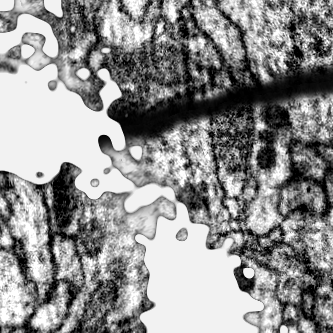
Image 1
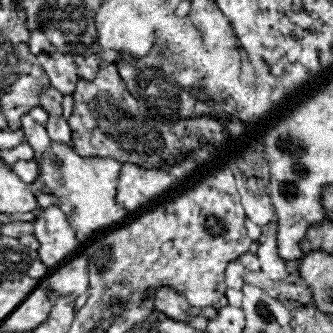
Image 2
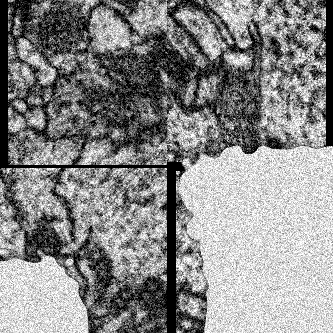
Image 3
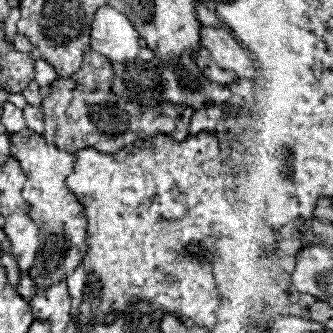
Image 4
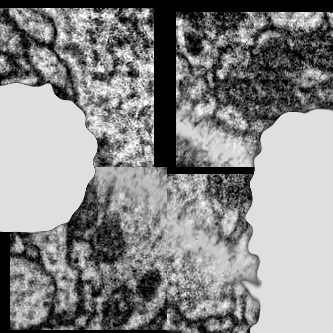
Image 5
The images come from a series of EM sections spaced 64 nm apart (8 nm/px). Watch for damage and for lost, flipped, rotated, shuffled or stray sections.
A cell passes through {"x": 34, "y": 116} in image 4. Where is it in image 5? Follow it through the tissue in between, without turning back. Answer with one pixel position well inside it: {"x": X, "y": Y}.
{"x": 206, "y": 108}

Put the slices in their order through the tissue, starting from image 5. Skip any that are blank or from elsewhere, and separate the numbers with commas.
5, 1, 2, 3, 4

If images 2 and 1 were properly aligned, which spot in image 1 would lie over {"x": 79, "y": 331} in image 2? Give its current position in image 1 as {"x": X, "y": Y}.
{"x": 68, "y": 324}

